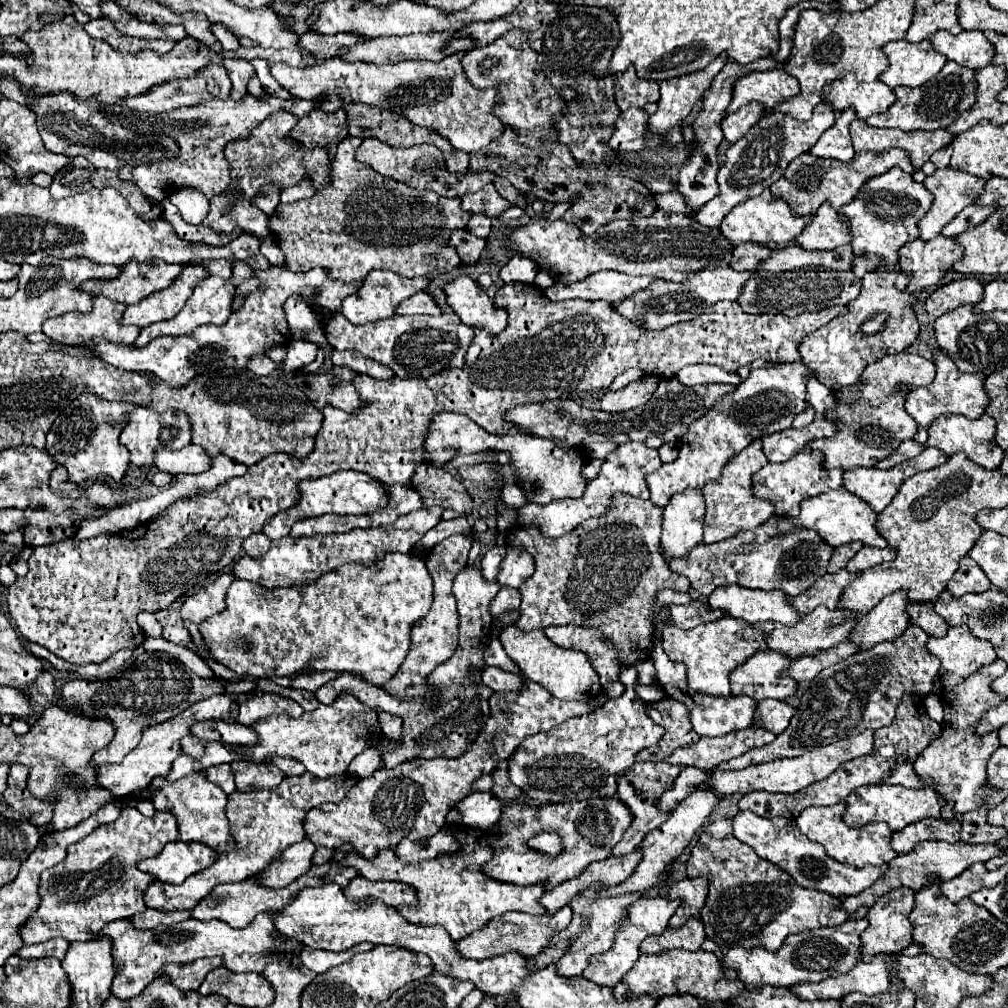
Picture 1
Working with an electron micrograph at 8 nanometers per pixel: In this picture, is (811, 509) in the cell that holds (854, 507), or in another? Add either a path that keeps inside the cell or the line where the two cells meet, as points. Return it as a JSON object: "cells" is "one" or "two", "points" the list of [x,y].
{"cells":"one","points":[[833,516]]}

